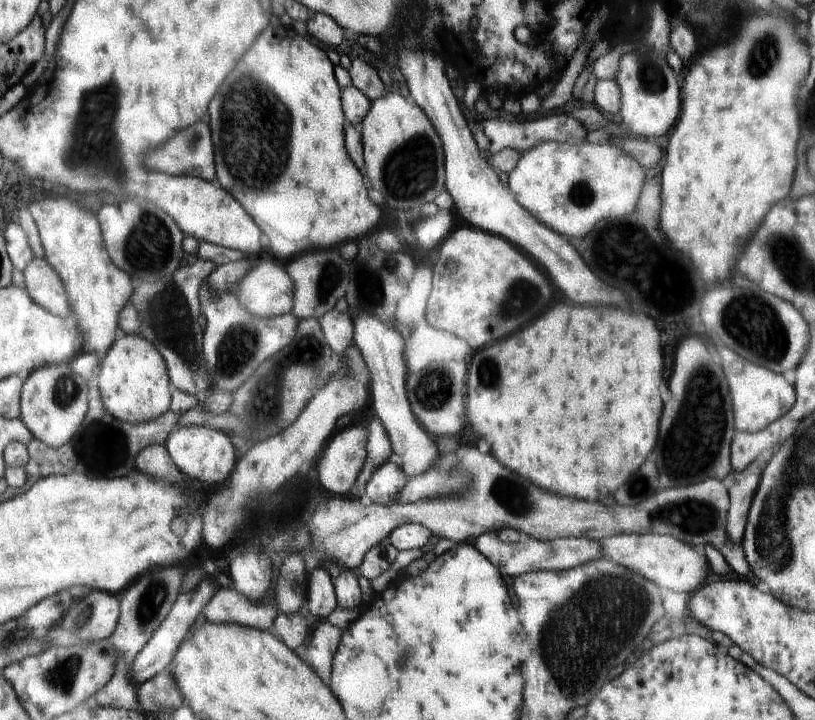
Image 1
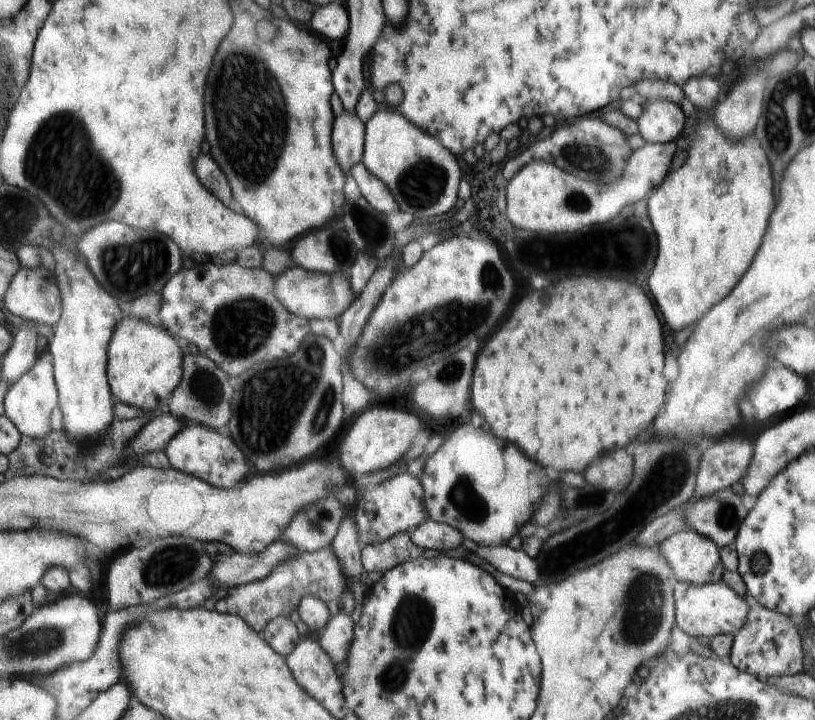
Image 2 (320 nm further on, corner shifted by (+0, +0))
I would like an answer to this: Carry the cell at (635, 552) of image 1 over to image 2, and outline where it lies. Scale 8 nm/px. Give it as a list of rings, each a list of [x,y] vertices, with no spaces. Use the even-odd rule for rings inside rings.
[[[694,530],[682,531],[663,539],[660,550],[666,561],[674,563],[679,581],[703,585],[722,581],[722,560],[718,544]]]

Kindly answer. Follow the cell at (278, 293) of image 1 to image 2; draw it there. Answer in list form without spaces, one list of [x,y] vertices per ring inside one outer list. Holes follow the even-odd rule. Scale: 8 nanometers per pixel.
[[[298,265],[290,266],[275,278],[275,295],[292,314],[306,319],[334,319],[342,316],[356,300],[346,273],[317,273]]]

